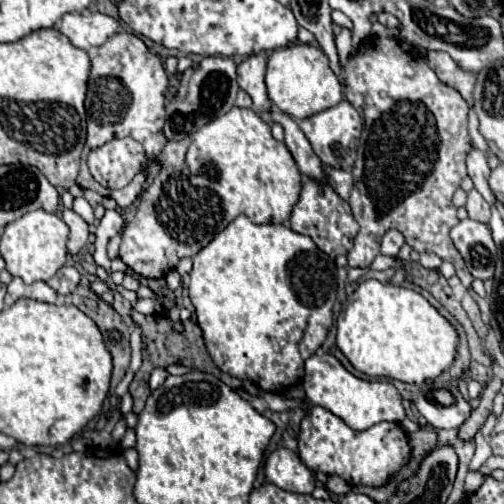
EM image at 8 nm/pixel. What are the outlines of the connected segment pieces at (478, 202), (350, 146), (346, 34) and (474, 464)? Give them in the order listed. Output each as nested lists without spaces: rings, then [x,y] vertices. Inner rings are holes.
[[[476,189],[468,191],[466,211],[468,211],[470,219],[480,221],[480,223],[488,223],[488,219],[490,219],[490,205],[484,201],[484,197]]]
[[[344,99],[338,105],[320,111],[312,117],[300,119],[298,127],[302,129],[302,133],[308,137],[314,153],[322,159],[322,163],[332,165],[336,169],[352,169],[354,159],[356,159],[356,147],[358,147],[358,139],[360,139],[360,131],[362,131],[362,119],[358,115],[358,111]]]
[[[342,29],[336,35],[336,47],[338,47],[340,59],[344,59],[344,61],[354,53],[354,47],[352,47],[352,41],[350,41],[350,29]]]
[[[479,431],[474,437],[476,442],[476,451],[469,467],[472,471],[478,471],[481,465],[485,463],[486,459],[492,456],[490,445],[487,443],[488,440],[481,434],[481,431]]]

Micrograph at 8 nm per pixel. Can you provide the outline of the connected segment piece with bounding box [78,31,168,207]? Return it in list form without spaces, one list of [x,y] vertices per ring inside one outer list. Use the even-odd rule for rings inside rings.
[[[116,33],[104,45],[98,47],[98,55],[92,59],[88,93],[86,93],[86,113],[88,113],[88,137],[82,151],[82,165],[78,173],[78,185],[82,189],[98,191],[104,197],[112,197],[118,207],[128,207],[138,197],[144,177],[136,175],[130,185],[120,191],[104,189],[94,181],[86,167],[86,157],[92,149],[116,139],[116,137],[132,137],[140,141],[146,149],[148,157],[154,157],[162,151],[166,137],[162,133],[164,125],[164,93],[168,87],[168,75],[160,63],[160,59],[148,51],[142,39],[134,33]]]

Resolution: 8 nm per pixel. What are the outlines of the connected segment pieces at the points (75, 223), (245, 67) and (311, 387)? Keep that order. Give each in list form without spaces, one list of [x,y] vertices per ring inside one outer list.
[[[62,209],[62,219],[64,223],[70,227],[70,235],[68,235],[68,251],[72,255],[78,255],[86,243],[88,243],[88,235],[90,235],[90,225],[74,211],[74,209]]]
[[[266,53],[250,55],[238,65],[238,85],[252,97],[254,109],[258,113],[266,113],[272,107],[266,95],[264,71],[266,71]]]
[[[314,353],[306,365],[304,375],[304,391],[312,405],[320,405],[340,417],[348,427],[354,431],[366,431],[368,427],[382,423],[382,421],[402,421],[404,407],[396,387],[388,381],[364,381],[354,377],[350,371],[342,367],[342,363],[328,353]]]

